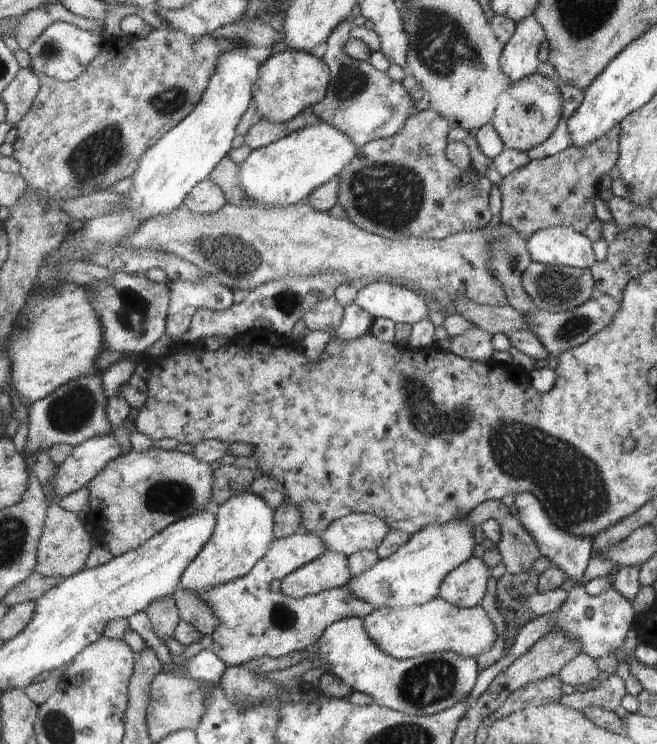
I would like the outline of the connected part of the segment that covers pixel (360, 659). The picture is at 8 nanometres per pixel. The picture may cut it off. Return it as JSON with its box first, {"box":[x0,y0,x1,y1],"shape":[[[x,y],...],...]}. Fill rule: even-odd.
{"box":[318,618,480,717],"shape":[[[344,618],[328,628],[320,640],[318,663],[346,680],[352,689],[374,698],[384,708],[420,717],[436,715],[464,702],[474,692],[480,676],[476,658],[456,652],[436,652],[412,659],[398,660],[380,650],[368,634],[364,618]]]}

